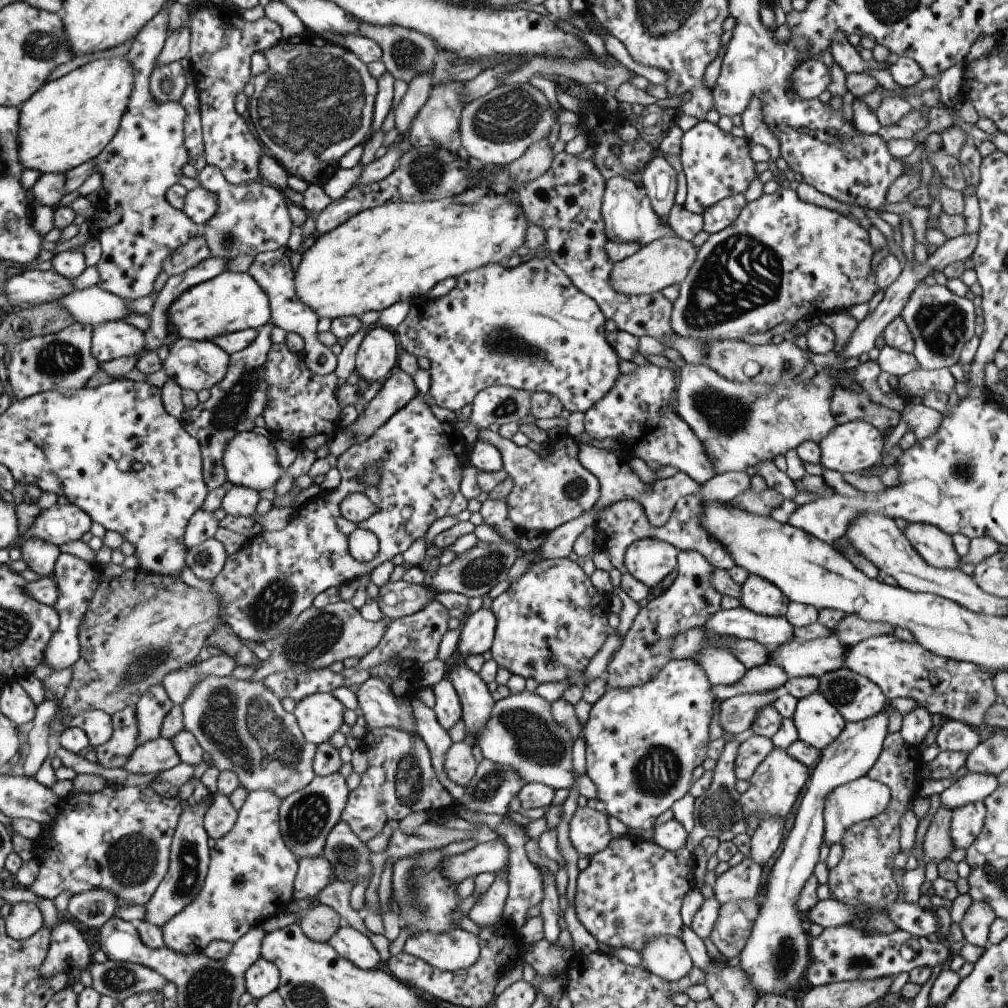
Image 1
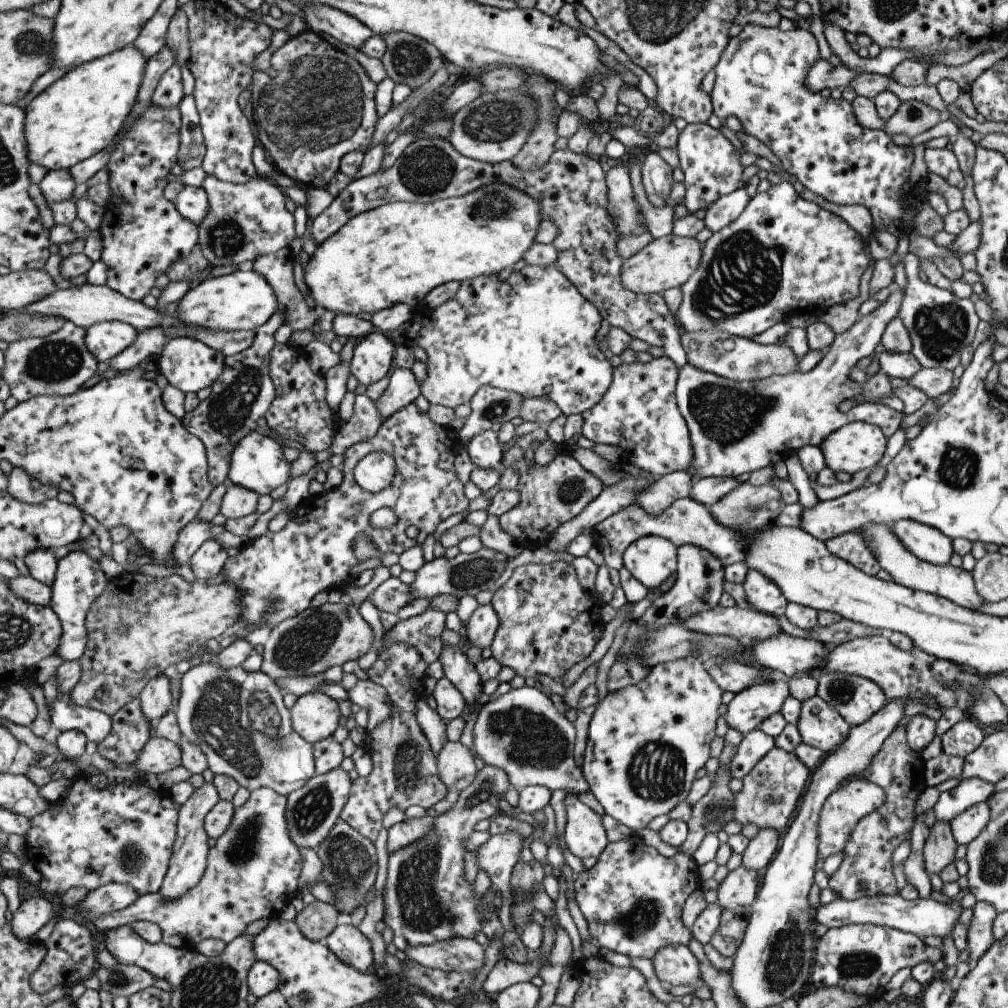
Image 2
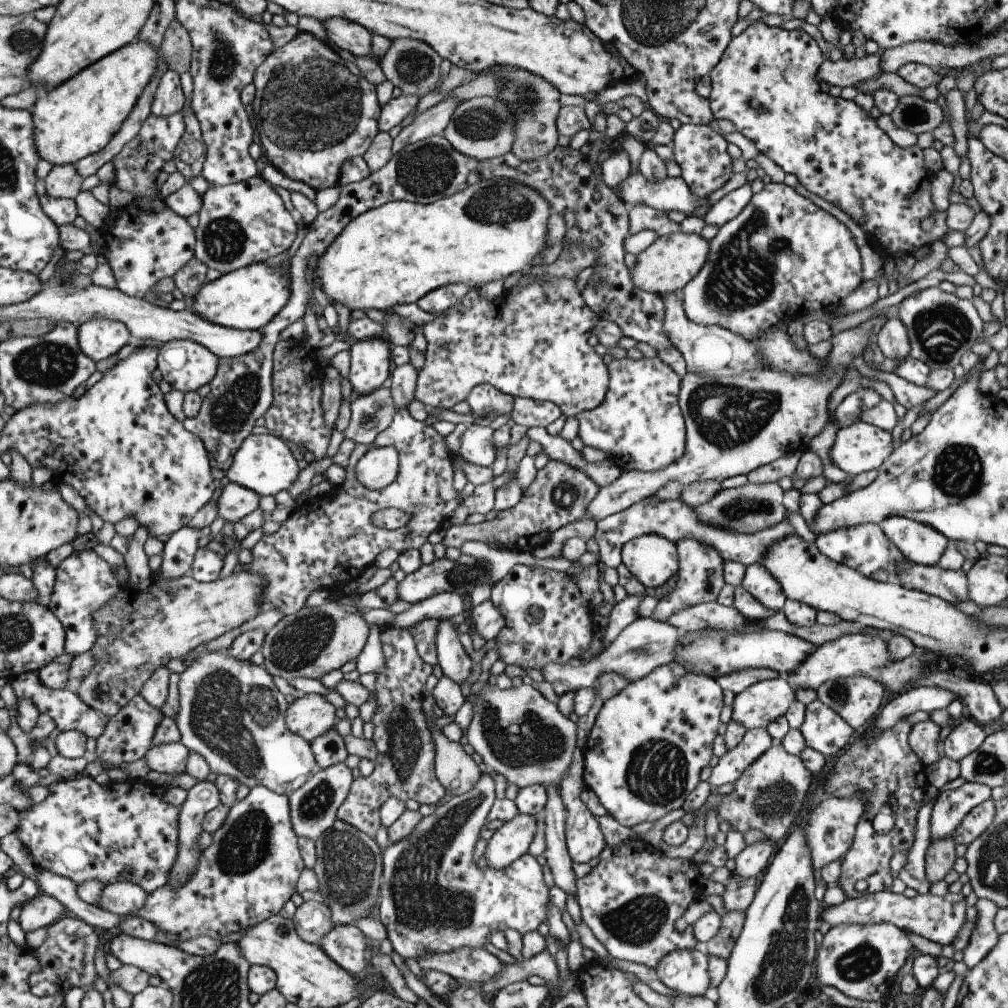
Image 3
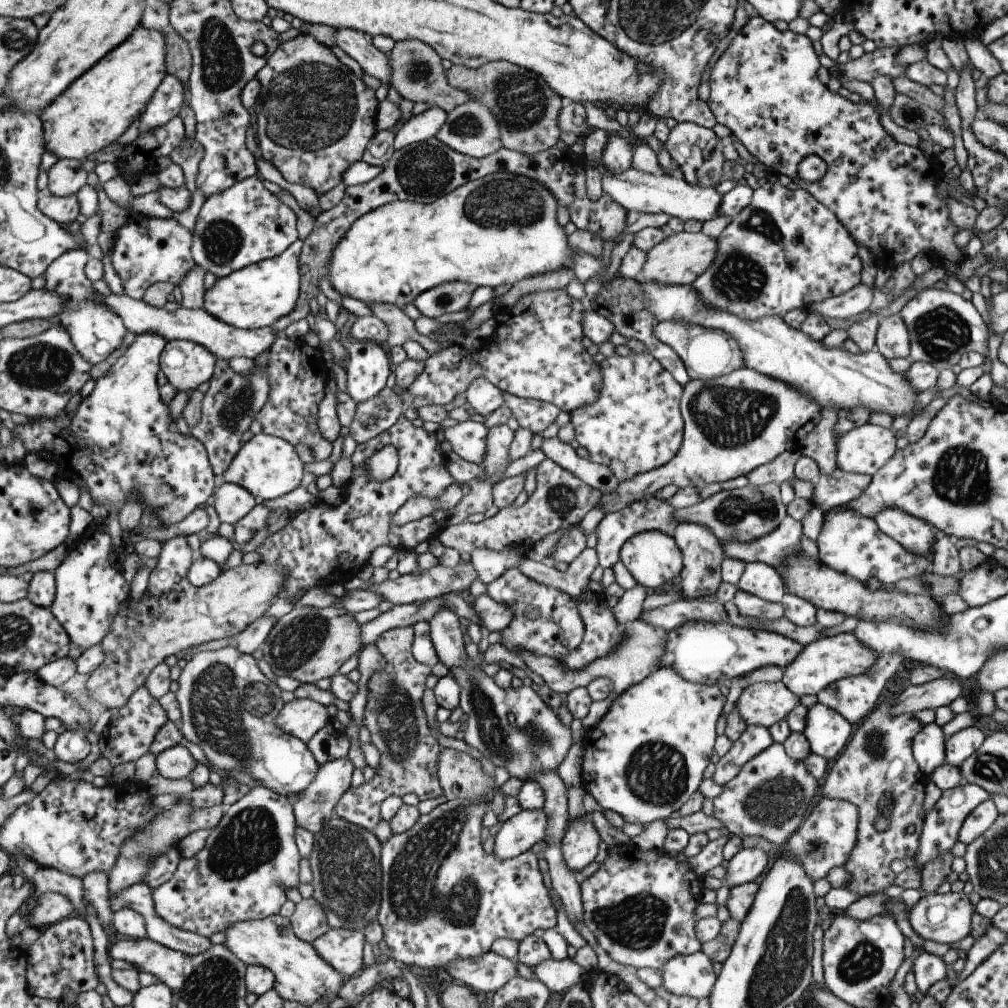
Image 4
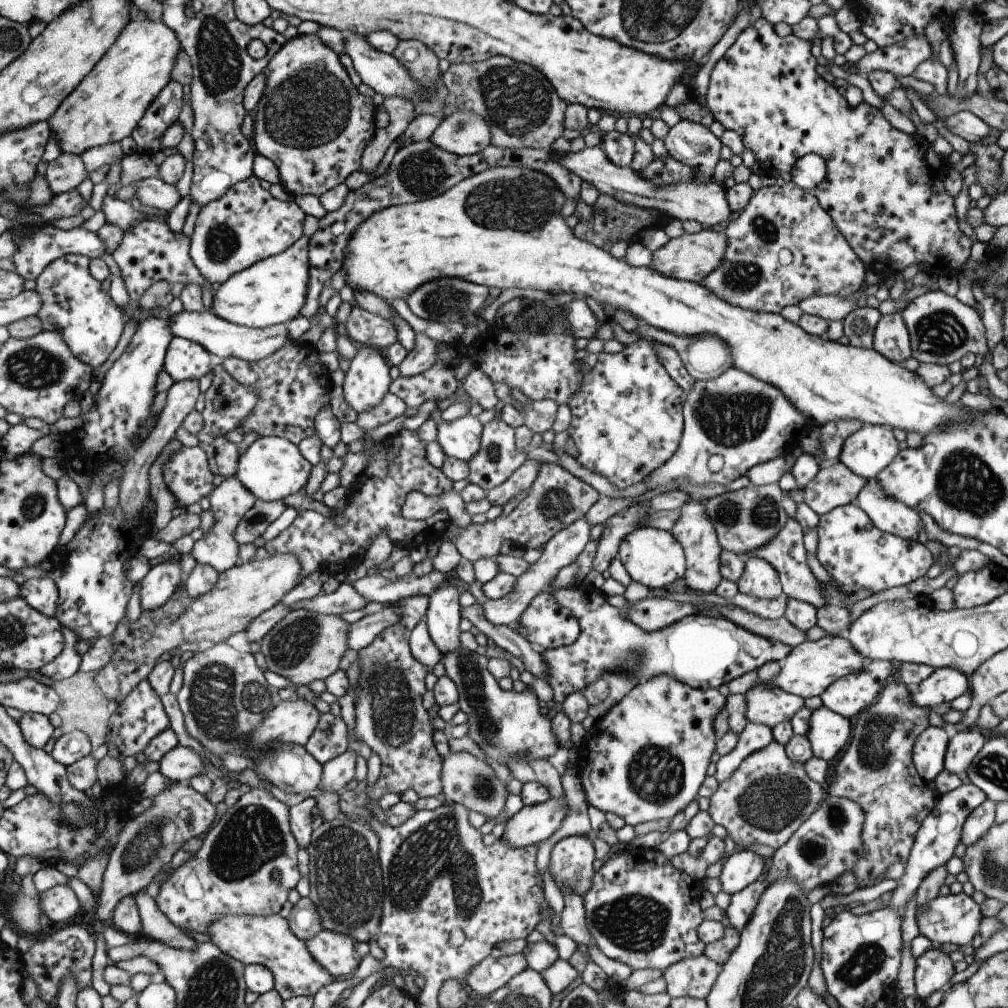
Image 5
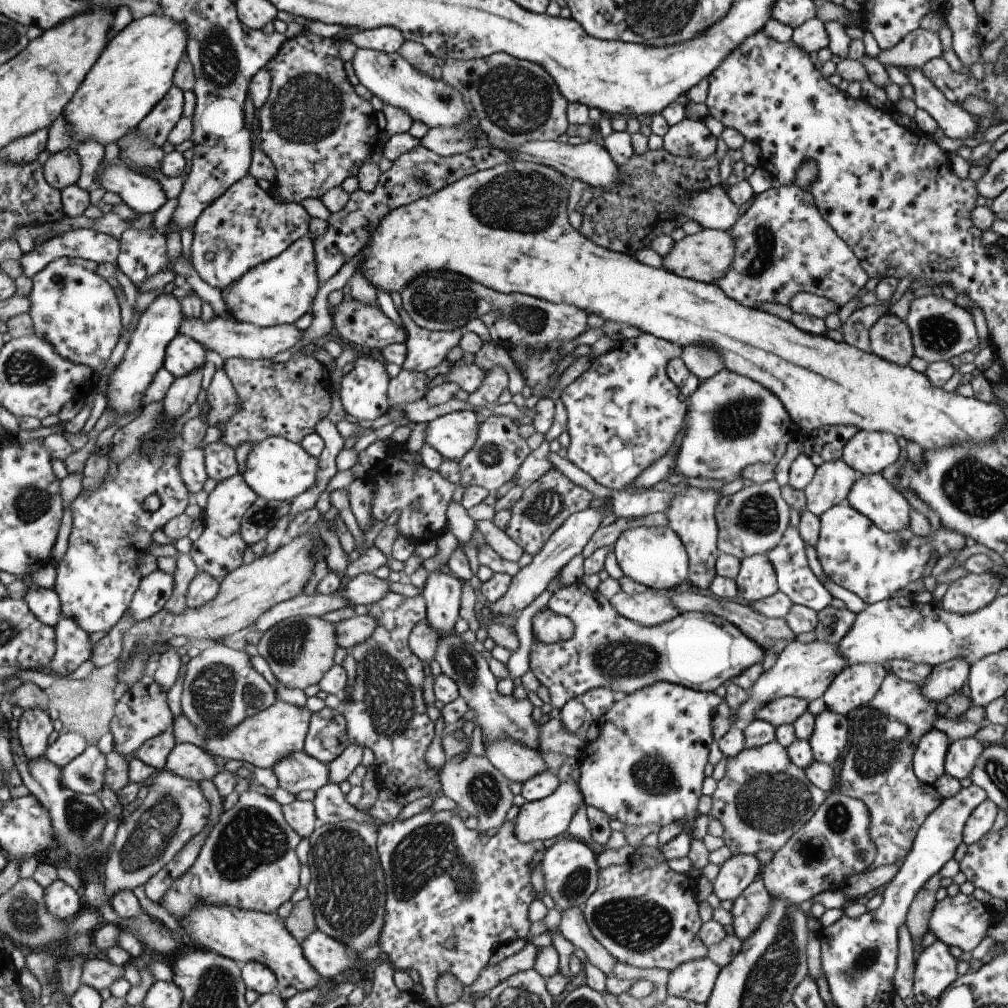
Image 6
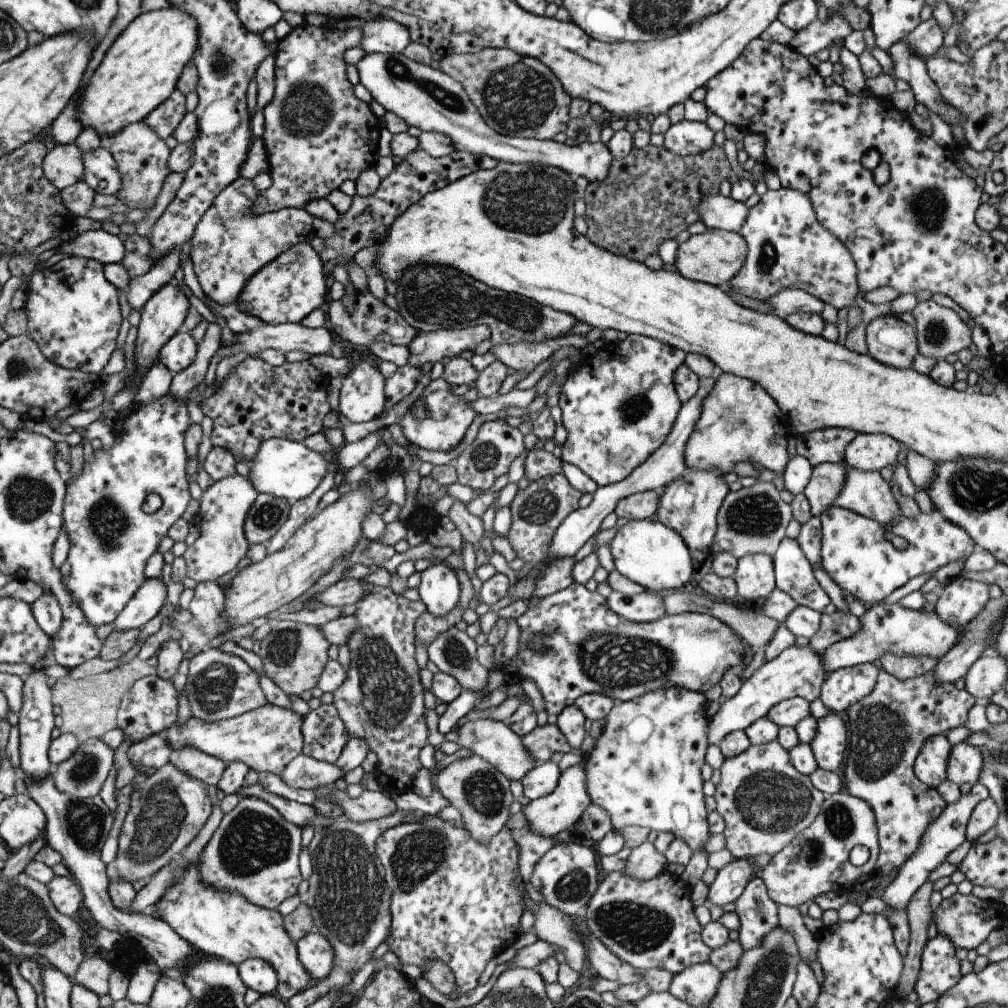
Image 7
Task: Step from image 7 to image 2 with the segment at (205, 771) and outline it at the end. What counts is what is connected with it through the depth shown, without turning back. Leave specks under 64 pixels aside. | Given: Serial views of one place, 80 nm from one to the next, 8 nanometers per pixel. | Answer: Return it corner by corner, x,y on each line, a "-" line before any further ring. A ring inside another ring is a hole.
149,736
133,763
135,771
143,775
167,772
180,765
180,750
166,738

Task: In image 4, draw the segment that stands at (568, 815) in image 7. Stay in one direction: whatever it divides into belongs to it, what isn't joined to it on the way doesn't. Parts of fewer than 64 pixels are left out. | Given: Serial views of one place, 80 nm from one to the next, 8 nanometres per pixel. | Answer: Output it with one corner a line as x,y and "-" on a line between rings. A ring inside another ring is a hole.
521,810
503,821
493,835
492,855
504,861
529,850
545,834
546,816
539,810

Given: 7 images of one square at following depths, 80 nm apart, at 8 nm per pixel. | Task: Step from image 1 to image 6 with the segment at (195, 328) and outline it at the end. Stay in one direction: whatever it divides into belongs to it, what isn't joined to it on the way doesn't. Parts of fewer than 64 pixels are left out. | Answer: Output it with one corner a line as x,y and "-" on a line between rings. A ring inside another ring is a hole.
303,235
289,244
277,256
250,268
239,279
235,278
235,282
232,282
221,294
226,313
235,321
251,323
258,327
272,327
280,324
292,324
302,314
309,312
319,286
321,283
316,277
312,240
309,236

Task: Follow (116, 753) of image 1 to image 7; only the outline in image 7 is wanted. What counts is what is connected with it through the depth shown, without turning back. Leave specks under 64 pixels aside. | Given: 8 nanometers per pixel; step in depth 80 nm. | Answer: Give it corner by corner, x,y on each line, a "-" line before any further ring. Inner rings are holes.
156,674
137,679
120,700
116,712
116,728
119,728
123,738
128,738
132,744
161,733
176,722
176,698
171,681
163,680

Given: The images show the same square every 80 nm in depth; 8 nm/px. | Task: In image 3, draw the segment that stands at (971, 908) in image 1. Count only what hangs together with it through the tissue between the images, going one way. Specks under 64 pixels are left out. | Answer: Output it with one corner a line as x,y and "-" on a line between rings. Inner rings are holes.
978,898
974,907
975,924
970,932
967,944
962,950
962,961
967,970
973,968
993,948
998,939
993,924
997,906
991,900

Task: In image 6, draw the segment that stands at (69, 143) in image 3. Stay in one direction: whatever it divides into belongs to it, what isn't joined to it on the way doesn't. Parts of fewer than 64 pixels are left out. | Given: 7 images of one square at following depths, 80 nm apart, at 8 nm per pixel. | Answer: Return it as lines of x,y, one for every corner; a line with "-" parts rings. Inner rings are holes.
159,12
136,20
131,20
126,27
123,27
120,31
117,31
117,34
115,34
111,41
109,41
107,44
107,48
105,48
105,50
96,60
95,66
93,66
88,72
87,78
81,82
79,90
77,90
72,98
69,99
67,108
62,111
62,119
70,131
70,140
72,142
69,144
69,146
71,146
71,148
75,148
75,143
81,142
81,140
87,140
87,138
89,138
89,140
95,140
95,142
98,142
101,144
101,146
107,144
107,142
117,142
129,131
131,131
134,126
137,126
139,121
153,108
153,106
155,106
156,102
159,102
163,98
163,95
166,94
167,90
169,90
169,87
173,85
172,78
175,67
179,62
180,56
185,55
186,38
187,36
184,29
182,29
178,24
175,24
175,21
169,20
169,17
165,17

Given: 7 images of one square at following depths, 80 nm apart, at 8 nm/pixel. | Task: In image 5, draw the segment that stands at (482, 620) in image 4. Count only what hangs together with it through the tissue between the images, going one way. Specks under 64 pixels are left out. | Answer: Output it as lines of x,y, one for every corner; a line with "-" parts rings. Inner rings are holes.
582,517
565,528
559,529
546,542
539,559
530,564
529,569
515,579
513,590
500,599
487,598
482,592
481,584
475,580
472,584
465,586
468,592
473,595
474,602
482,608
484,618
494,625
512,626
520,618
524,608
531,603
531,600
549,586
549,581
555,578
559,569
571,564
577,558
577,554
583,550
583,546
589,541
590,528
591,526
588,526
586,518

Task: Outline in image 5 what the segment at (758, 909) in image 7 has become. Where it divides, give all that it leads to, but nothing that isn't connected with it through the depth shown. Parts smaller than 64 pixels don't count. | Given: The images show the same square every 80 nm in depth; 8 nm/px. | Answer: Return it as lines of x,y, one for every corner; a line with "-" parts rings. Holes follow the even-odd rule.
756,880
730,896
725,912
730,925
736,928
738,932
749,920
751,913
754,911
758,896
763,892
764,888
764,882

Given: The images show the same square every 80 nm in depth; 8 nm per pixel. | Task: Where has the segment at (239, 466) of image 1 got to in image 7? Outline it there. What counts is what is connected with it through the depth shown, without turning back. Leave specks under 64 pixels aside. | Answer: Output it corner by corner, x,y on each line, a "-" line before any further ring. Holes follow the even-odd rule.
275,437
265,439
257,447
247,466
249,469
247,478
258,493
283,499
291,504
313,492
326,471
326,461
320,453
307,449
302,441

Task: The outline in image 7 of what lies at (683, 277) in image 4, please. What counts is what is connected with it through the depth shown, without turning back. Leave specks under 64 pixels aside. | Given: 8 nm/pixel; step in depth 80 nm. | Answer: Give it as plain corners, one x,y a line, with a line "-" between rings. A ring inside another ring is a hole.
705,229
678,244
672,265
675,266
676,272
686,279
723,287
744,263
746,252
745,241
739,233
723,229

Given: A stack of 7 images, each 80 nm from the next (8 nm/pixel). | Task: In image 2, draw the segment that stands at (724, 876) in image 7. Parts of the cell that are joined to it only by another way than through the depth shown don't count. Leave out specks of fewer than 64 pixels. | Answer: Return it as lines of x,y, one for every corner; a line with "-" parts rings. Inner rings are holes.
775,828
759,829
740,854
741,865
747,870
761,870
770,863
778,849
781,834

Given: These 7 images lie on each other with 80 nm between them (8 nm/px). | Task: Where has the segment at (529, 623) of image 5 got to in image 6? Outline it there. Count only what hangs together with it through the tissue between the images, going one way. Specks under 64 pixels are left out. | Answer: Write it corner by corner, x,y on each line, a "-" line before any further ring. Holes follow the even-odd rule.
543,607
532,617
532,639
543,644
551,644
566,641
573,636
574,626
570,620
563,615
553,614
549,608

